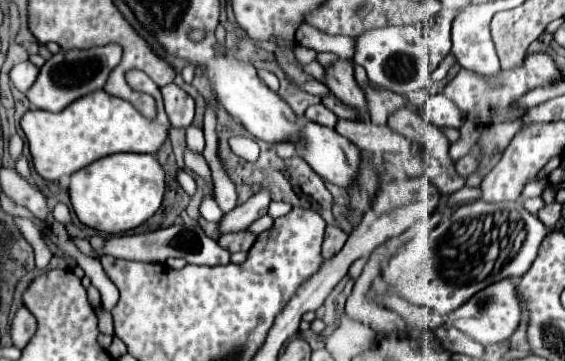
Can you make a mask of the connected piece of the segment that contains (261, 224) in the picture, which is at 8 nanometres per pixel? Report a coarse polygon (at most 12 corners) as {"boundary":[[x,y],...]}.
{"boundary":[[271,216],[255,220],[247,230],[255,236],[273,224]]}

